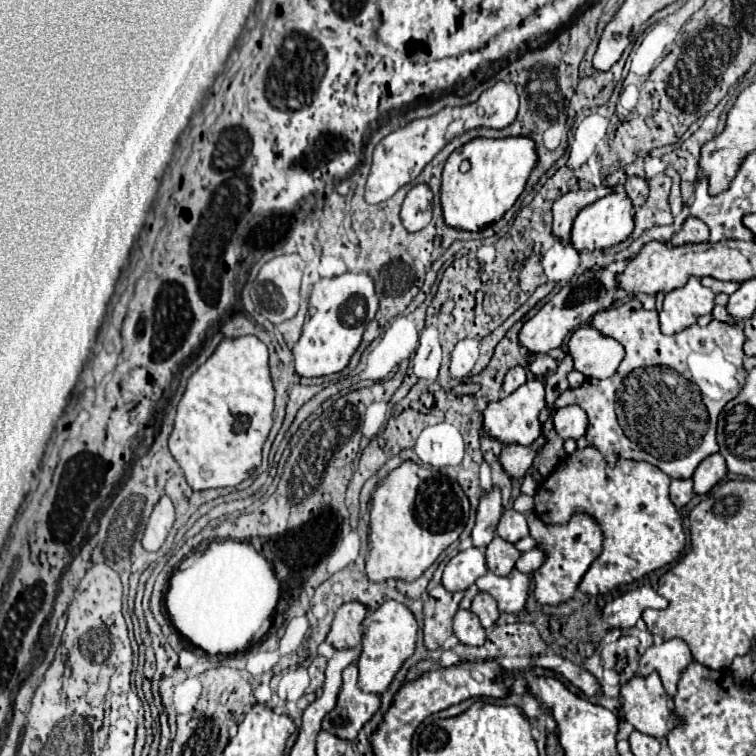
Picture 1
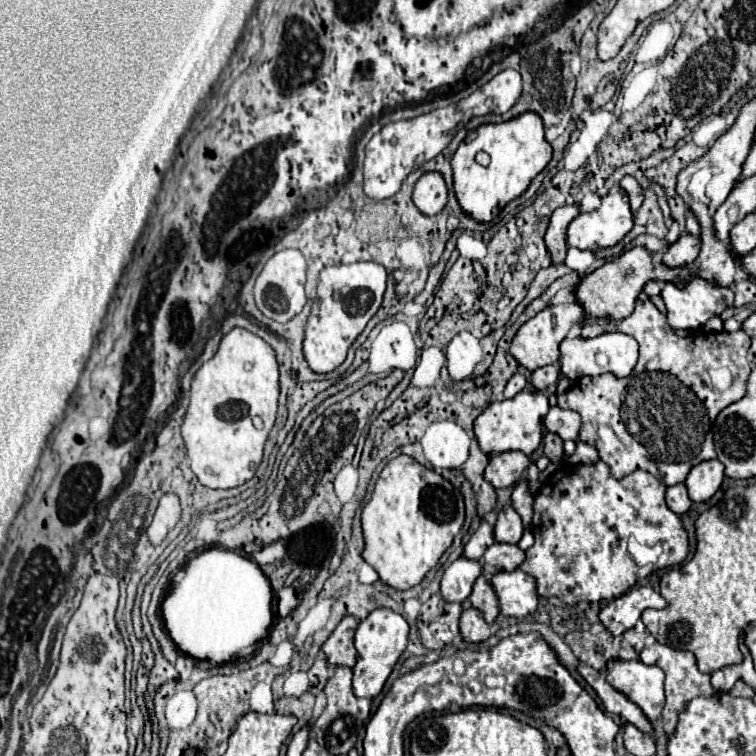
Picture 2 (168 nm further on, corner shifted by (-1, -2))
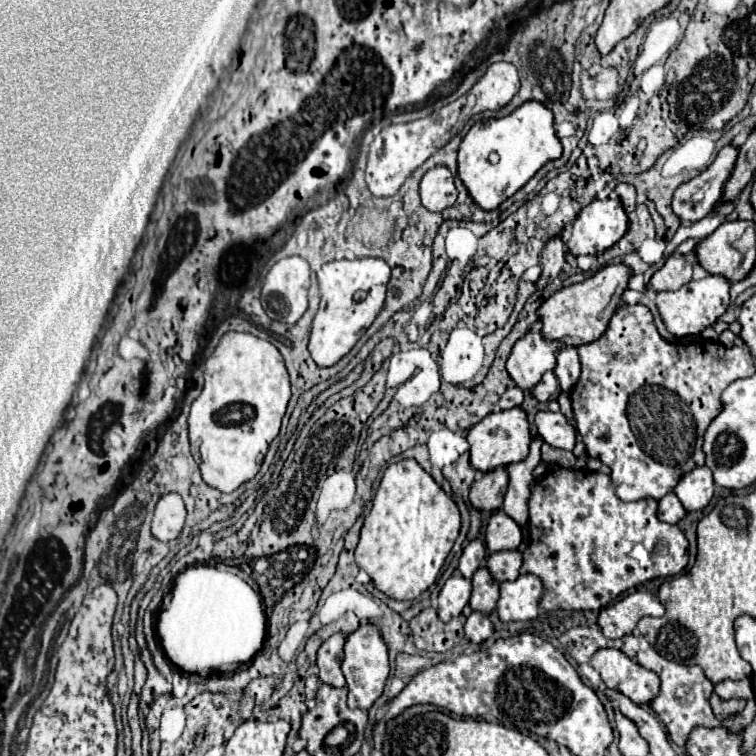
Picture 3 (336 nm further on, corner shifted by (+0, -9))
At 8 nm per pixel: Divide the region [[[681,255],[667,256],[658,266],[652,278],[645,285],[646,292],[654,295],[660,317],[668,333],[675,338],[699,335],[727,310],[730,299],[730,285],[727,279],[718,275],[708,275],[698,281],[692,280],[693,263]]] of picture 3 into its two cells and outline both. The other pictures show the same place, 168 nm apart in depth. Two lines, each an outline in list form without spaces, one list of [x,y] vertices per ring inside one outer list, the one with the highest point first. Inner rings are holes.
[[[681,255],[667,256],[645,285],[646,292],[655,295],[662,291],[677,291],[689,283],[693,276],[693,263],[686,260],[689,260],[688,257]]]
[[[708,275],[698,281],[691,280],[677,291],[662,291],[654,295],[660,317],[668,333],[675,338],[699,335],[727,310],[730,299],[731,282],[718,275]]]

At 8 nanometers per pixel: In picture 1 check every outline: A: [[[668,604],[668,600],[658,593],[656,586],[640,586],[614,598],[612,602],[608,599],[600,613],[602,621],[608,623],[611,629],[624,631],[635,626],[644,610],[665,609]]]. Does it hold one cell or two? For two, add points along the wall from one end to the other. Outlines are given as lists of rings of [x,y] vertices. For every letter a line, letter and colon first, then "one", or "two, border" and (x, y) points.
A: one

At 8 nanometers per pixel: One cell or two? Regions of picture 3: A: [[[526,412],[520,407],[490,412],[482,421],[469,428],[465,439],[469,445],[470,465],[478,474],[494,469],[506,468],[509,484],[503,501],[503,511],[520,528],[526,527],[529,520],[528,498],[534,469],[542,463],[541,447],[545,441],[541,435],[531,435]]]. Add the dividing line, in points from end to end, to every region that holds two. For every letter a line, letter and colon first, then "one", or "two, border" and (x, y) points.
A: two, border (531, 435), (527, 455), (522, 460), (511, 462), (506, 467)

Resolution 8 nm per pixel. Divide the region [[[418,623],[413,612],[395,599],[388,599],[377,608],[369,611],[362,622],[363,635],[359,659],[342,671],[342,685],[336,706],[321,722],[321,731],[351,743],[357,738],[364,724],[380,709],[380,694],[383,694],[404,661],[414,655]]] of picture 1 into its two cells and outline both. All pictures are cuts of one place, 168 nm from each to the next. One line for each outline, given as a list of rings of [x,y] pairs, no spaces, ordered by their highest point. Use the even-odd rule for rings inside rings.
[[[397,598],[388,599],[377,610],[367,612],[362,622],[361,651],[356,661],[358,686],[362,692],[380,695],[390,687],[404,661],[414,655],[418,625],[413,612]]]
[[[356,663],[344,668],[336,706],[321,722],[321,731],[339,736],[349,744],[357,738],[364,724],[367,724],[380,709],[381,703],[380,695],[360,690],[358,673]]]

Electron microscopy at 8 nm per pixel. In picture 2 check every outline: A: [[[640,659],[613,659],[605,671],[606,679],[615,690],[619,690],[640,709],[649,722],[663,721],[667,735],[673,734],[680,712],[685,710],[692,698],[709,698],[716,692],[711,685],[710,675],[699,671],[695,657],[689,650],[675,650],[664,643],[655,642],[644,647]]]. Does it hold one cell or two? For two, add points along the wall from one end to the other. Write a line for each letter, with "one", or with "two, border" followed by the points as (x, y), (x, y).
A: two, border (639, 659), (644, 663), (656, 665), (664, 674), (665, 700), (661, 712), (662, 719)

